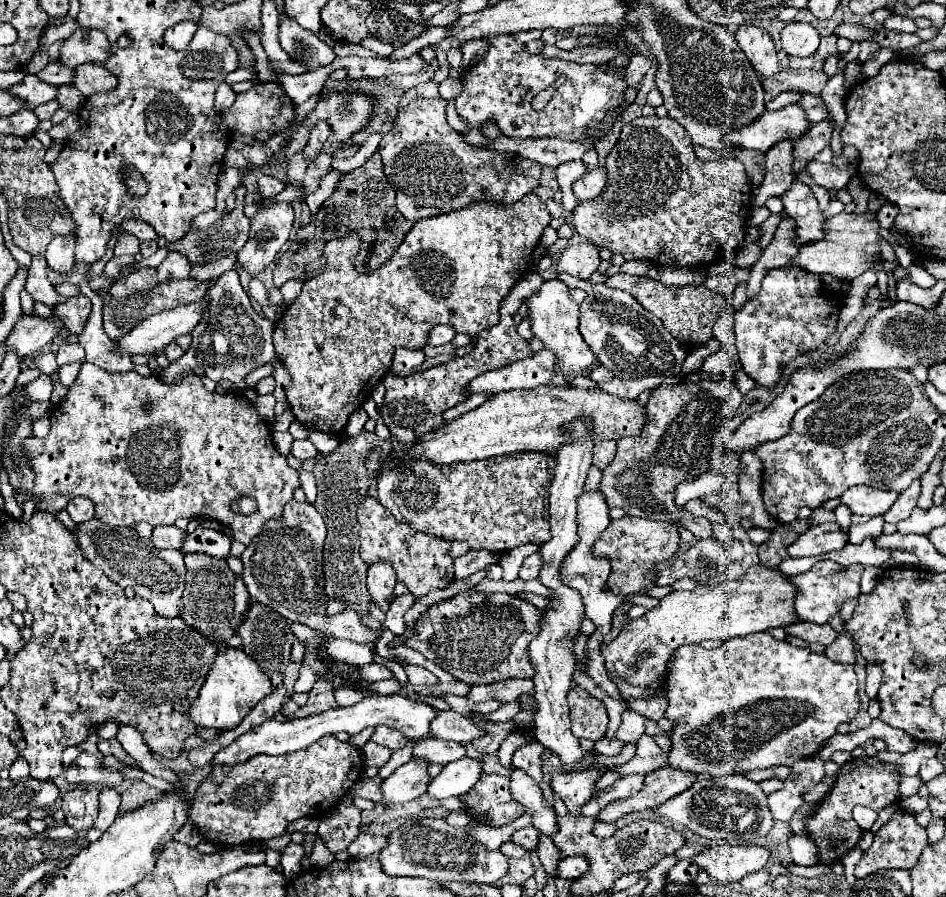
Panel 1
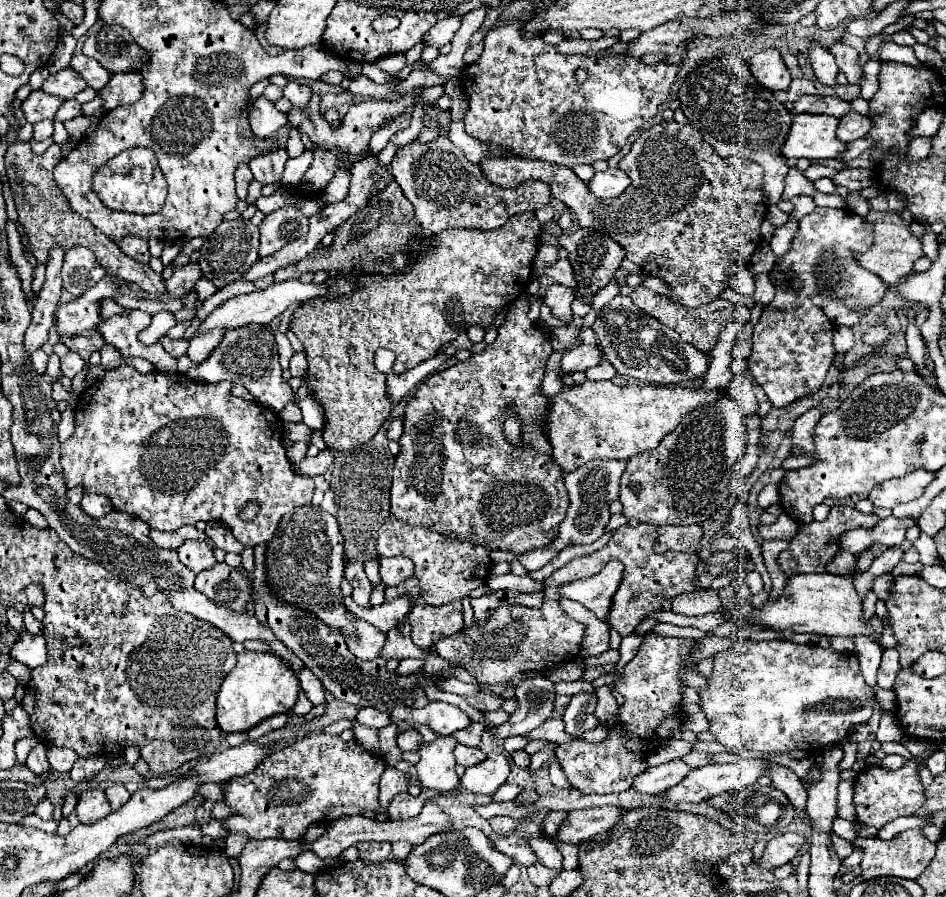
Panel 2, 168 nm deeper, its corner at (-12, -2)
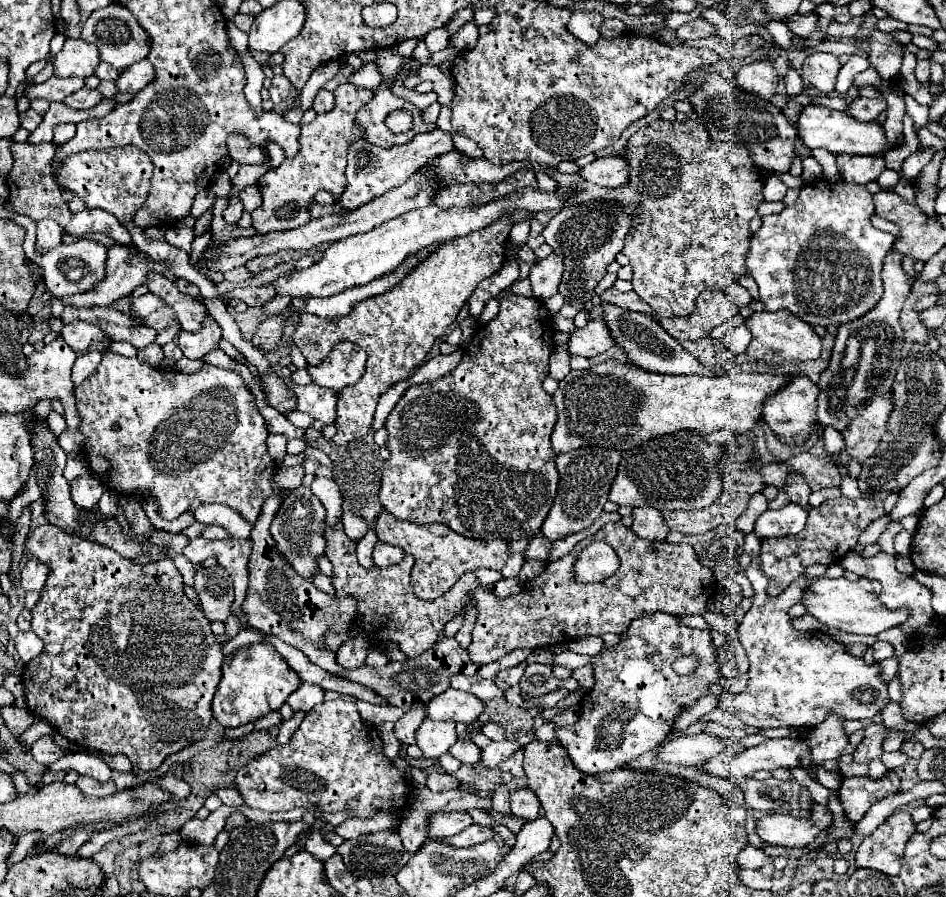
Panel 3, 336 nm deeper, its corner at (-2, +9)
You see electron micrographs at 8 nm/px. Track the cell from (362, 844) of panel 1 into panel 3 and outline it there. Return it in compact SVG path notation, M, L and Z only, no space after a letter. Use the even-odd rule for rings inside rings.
M422 786L412 792L408 804L404 806L398 834L402 838L404 848L410 854L416 854L422 848L422 844L430 838L426 832L426 820L430 820L430 812L452 812L452 810L468 812L472 808L488 810L490 806L492 806L490 798L482 798L462 790L432 792L430 788Z

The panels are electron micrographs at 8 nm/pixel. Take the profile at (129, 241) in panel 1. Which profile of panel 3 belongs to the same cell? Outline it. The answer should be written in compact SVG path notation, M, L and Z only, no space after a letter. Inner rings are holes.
M82 210L78 214L72 216L70 224L66 226L66 234L70 236L84 236L86 232L100 232L110 236L116 244L122 246L130 246L132 238L128 234L128 230L108 212L104 210Z

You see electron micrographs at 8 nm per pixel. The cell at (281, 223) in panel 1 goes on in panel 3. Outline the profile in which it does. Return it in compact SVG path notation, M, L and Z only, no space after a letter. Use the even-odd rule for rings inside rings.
M342 84L334 90L336 106L328 114L316 116L310 124L302 124L300 134L300 150L294 158L286 158L278 168L268 170L260 180L260 194L262 206L252 212L252 226L258 234L266 234L272 230L292 230L302 224L310 222L310 202L314 200L316 192L326 190L338 202L346 188L346 152L352 140L358 140L362 132L354 124L356 112L368 104L372 92L366 88L356 88L352 84Z

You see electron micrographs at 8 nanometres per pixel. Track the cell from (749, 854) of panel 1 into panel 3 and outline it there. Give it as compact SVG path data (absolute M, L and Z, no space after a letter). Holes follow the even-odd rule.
M814 806L810 818L792 818L790 814L766 814L756 820L756 834L772 844L784 848L804 848L832 824L828 806Z

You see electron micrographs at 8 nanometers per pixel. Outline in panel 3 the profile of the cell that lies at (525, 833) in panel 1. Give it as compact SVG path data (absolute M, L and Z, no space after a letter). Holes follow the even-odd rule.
M472 824L470 828L462 830L458 836L452 836L450 840L442 840L444 844L450 844L452 848L470 848L474 844L480 844L480 842L486 842L490 840L494 834L492 828L484 828L484 826L478 826L478 824Z

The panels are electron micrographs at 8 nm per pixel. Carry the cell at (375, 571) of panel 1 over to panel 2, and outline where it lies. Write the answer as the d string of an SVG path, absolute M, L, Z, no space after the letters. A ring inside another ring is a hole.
M388 557L380 559L380 577L386 587L396 587L414 575L414 565L408 557Z

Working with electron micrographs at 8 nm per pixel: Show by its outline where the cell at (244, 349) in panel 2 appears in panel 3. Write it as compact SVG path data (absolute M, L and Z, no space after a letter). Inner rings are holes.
M318 384L308 386L290 386L292 392L298 398L298 410L304 414L310 414L314 420L320 420L324 424L334 424L336 420L336 402L338 392L322 388Z

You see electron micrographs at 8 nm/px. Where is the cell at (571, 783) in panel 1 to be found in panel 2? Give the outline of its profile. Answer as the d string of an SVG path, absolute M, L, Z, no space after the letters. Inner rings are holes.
M646 635L640 651L636 657L624 667L622 681L616 683L616 691L626 699L620 707L620 723L610 729L610 737L598 745L586 743L582 739L574 739L568 743L562 743L556 747L556 759L560 767L564 769L570 785L578 789L582 795L602 795L602 793L620 793L630 789L636 775L646 771L646 755L652 747L660 745L664 739L668 739L668 731L680 725L680 697L682 697L682 683L678 679L678 671L688 657L690 649L696 645L694 639L674 639L674 637L660 637L660 635Z

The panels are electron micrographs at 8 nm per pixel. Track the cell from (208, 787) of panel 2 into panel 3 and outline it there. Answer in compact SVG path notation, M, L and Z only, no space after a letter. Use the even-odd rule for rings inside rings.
M218 788L216 796L222 800L226 806L244 806L244 800L236 788Z

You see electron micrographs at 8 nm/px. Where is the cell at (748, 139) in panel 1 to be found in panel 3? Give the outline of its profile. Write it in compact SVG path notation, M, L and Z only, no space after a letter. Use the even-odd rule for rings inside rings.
M806 106L804 112L798 118L798 138L808 146L808 148L824 148L832 154L858 154L858 156L878 156L884 154L886 150L894 146L902 146L904 138L900 138L896 144L886 140L884 128L878 122L858 122L854 120L848 112L838 112L830 110L824 106Z

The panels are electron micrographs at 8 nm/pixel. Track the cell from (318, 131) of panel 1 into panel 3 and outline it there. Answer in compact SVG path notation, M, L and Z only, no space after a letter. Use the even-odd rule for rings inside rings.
M326 88L318 90L318 94L316 94L316 98L314 98L312 108L314 108L314 112L316 112L316 114L326 114L326 112L330 112L330 110L334 108L334 94L332 94L332 92L328 92Z

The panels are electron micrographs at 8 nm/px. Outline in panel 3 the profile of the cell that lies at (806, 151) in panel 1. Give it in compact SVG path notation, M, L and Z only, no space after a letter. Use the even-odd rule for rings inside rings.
M856 98L850 104L850 116L854 116L860 122L872 122L886 110L884 98Z

